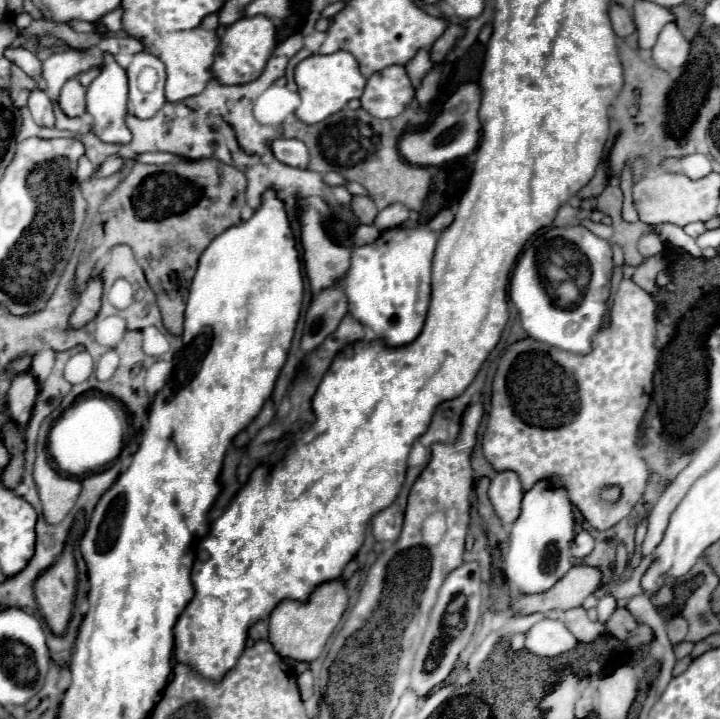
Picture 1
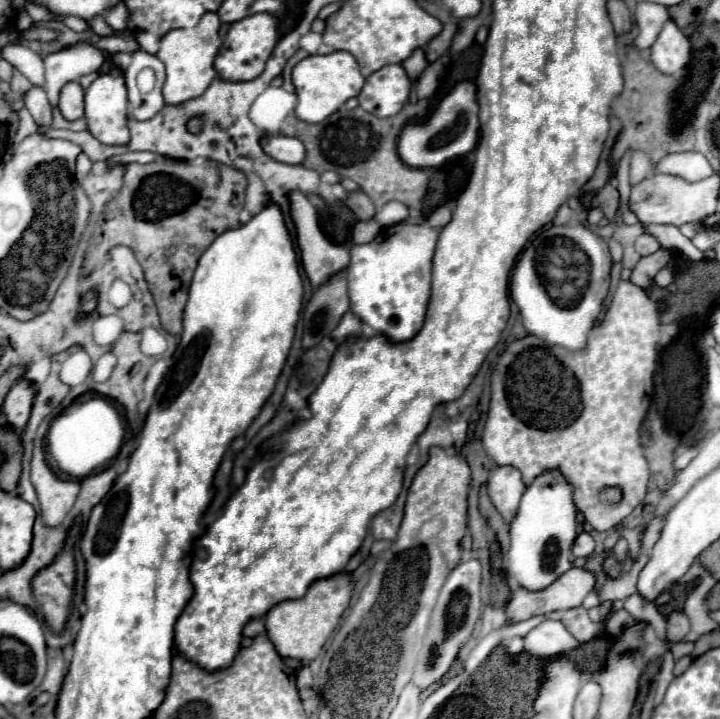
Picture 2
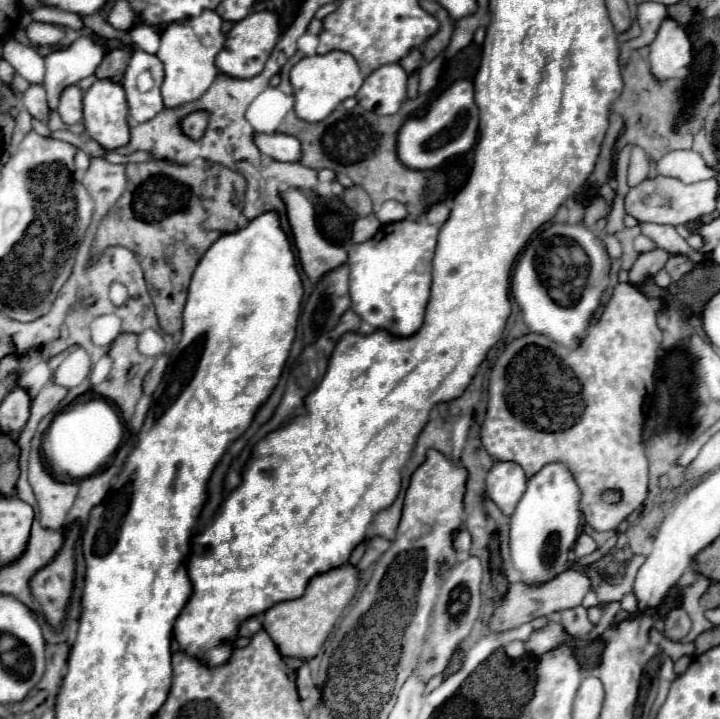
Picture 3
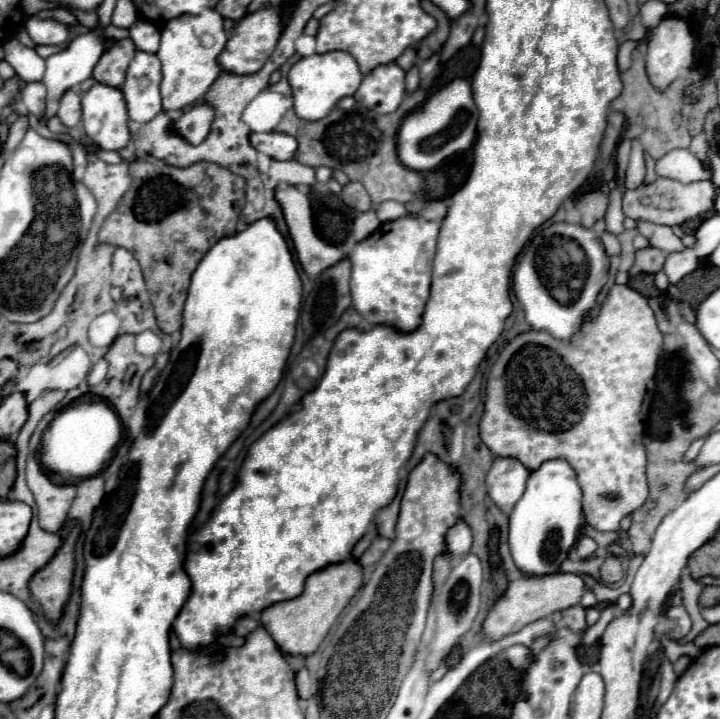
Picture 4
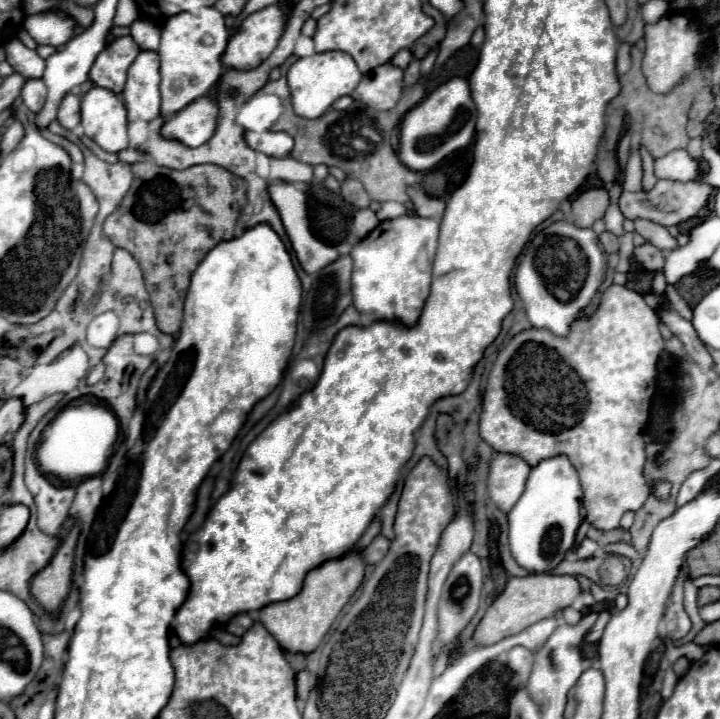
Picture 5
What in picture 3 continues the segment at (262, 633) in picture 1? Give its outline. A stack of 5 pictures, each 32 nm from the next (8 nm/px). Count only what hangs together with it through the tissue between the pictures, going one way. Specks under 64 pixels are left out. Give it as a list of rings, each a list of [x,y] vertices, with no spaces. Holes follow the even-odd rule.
[[[262,616],[248,618],[248,620],[246,620],[246,622],[240,626],[240,636],[250,638],[250,636],[254,636],[256,632],[260,632],[260,628],[264,628],[264,626],[262,626]]]

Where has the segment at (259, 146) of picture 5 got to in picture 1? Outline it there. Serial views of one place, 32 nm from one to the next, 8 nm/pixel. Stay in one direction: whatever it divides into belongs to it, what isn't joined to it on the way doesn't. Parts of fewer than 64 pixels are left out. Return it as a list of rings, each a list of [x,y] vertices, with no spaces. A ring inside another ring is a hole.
[[[278,138],[272,144],[272,152],[280,162],[284,162],[288,166],[294,166],[294,168],[306,168],[308,160],[310,160],[306,144],[300,142],[300,140]]]

